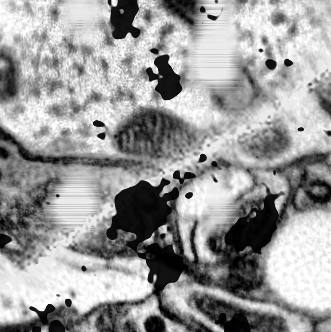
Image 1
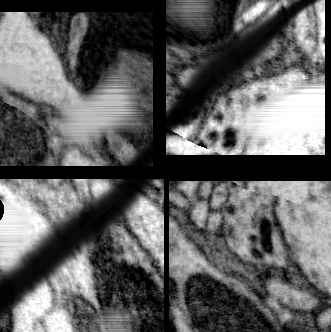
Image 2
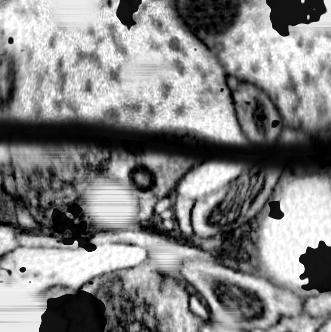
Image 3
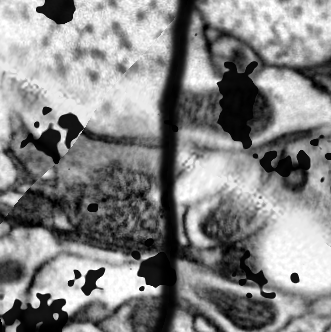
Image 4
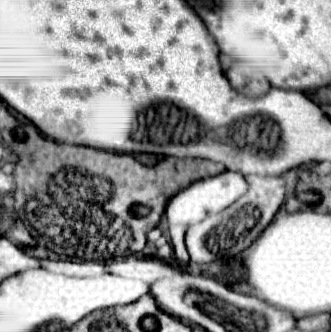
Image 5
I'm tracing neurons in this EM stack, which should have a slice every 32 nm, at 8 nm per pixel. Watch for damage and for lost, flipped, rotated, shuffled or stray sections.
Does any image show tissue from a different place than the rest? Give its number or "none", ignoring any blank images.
2

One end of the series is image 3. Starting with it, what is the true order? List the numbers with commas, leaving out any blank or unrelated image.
3, 4, 1, 5

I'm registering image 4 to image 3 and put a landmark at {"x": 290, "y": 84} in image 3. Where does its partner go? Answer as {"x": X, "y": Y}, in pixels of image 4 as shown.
{"x": 275, "y": 41}

